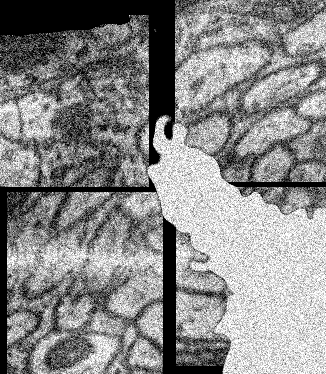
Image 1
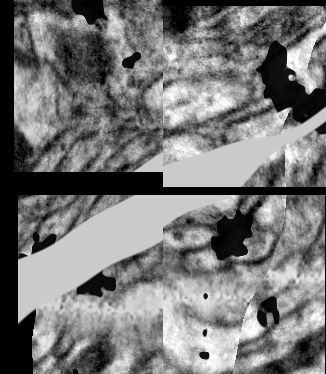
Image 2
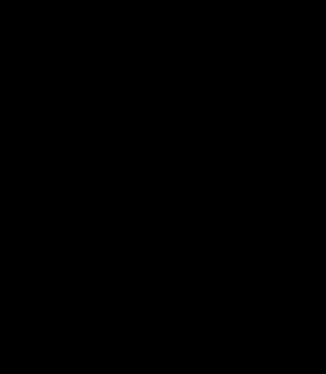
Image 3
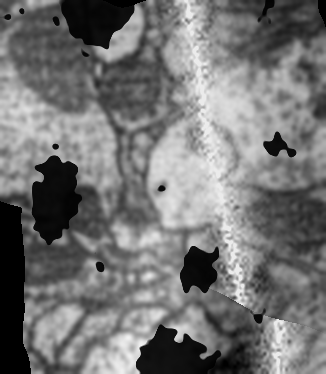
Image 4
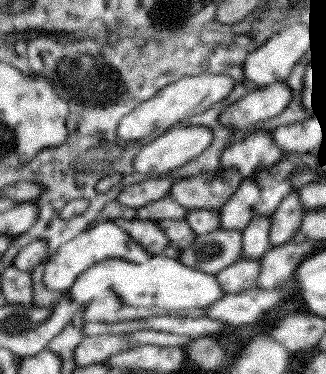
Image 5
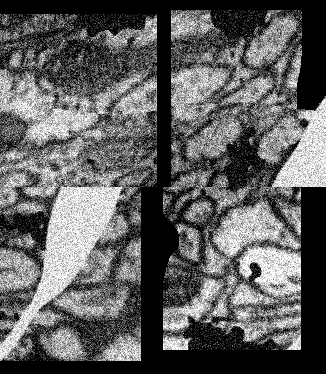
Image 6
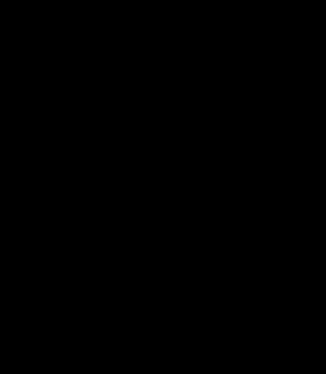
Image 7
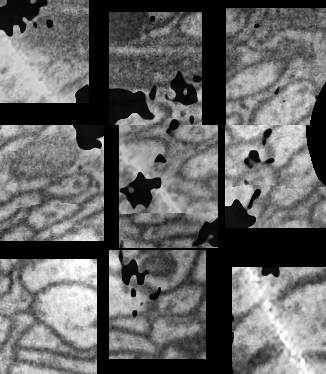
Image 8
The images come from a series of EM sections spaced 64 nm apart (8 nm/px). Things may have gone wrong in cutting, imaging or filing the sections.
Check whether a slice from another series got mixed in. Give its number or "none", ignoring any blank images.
4

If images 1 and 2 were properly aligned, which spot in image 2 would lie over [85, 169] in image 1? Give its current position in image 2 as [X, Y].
[100, 116]

